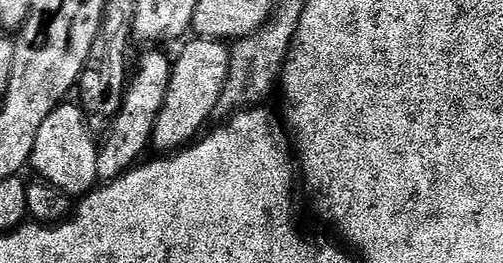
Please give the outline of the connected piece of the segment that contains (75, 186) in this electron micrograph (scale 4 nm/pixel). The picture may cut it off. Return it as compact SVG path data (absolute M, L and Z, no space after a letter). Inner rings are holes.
M64 101L54 107L45 117L45 125L37 129L37 141L33 141L30 170L35 170L40 180L52 183L58 191L72 197L82 197L97 183L97 153L99 147L94 143L93 132L87 126L83 108L71 101Z

